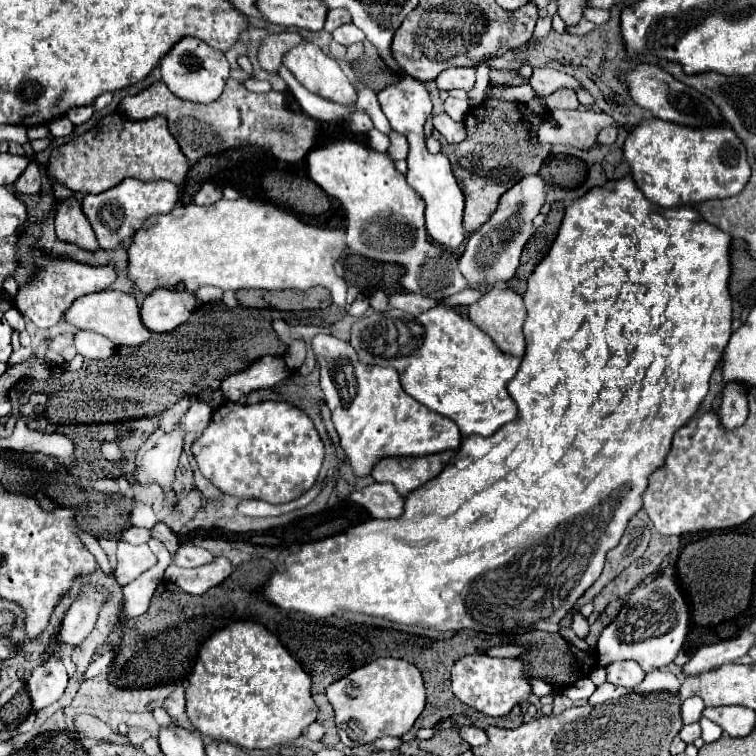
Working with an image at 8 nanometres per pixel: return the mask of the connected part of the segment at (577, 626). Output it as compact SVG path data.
M575 613L575 615L573 615L573 625L571 625L571 629L575 631L575 635L577 635L579 639L585 639L587 633L589 633L589 623L587 623L585 617L581 617L581 613Z

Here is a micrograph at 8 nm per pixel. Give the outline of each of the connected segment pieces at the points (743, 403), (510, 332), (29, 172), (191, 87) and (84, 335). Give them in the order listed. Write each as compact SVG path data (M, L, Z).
M727 383L723 389L723 399L721 399L721 423L727 429L735 429L745 423L747 419L747 393L739 383Z
M493 287L477 303L469 305L467 317L471 319L471 323L475 327L479 327L483 333L487 333L503 353L513 355L513 357L523 357L523 353L525 353L525 337L523 337L521 327L523 327L523 321L525 321L527 313L525 313L525 305L523 305L523 299L521 299L519 293L515 293L511 289Z
M31 161L27 165L27 169L23 171L23 175L15 181L15 191L25 193L25 195L33 195L41 191L41 173L39 173L39 163Z
M187 37L175 43L175 47L171 47L171 51L161 59L161 75L177 97L195 103L211 103L221 95L229 79L229 63L221 51L215 51L195 37Z
M79 331L75 335L75 349L85 359L109 359L117 353L115 343L95 331Z

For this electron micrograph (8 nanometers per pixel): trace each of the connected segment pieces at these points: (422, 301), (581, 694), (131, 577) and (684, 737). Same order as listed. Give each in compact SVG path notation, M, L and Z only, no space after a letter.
M395 293L389 297L389 305L403 309L411 315L419 315L423 311L429 311L431 307L439 305L439 299L431 299L431 297L423 297L423 295L415 295L415 293Z
M580 678L566 687L563 694L572 700L587 700L595 690L596 686L589 678Z
M118 542L115 581L120 588L135 581L141 573L145 573L153 565L157 565L157 557L151 553L148 544L131 547L127 542Z
M699 723L683 725L681 731L679 731L679 737L681 737L681 741L685 741L685 743L693 743L697 737L701 737L701 727L699 727Z

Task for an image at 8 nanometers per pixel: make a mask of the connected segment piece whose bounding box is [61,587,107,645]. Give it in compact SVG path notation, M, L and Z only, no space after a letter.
M85 587L81 597L71 605L61 625L61 641L79 645L95 627L99 607L105 603L107 591L99 587Z

